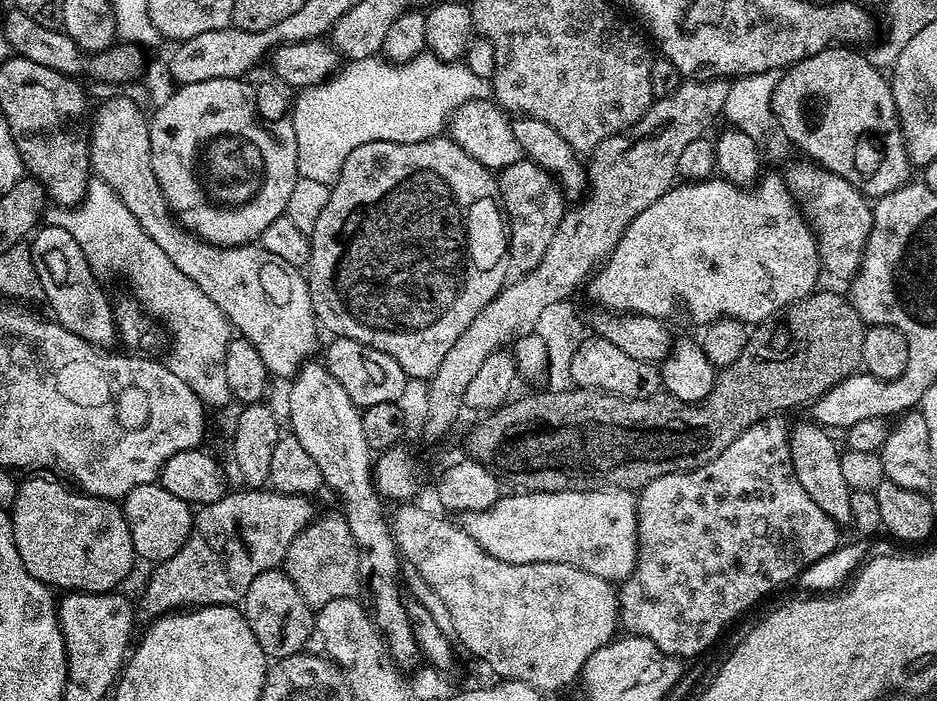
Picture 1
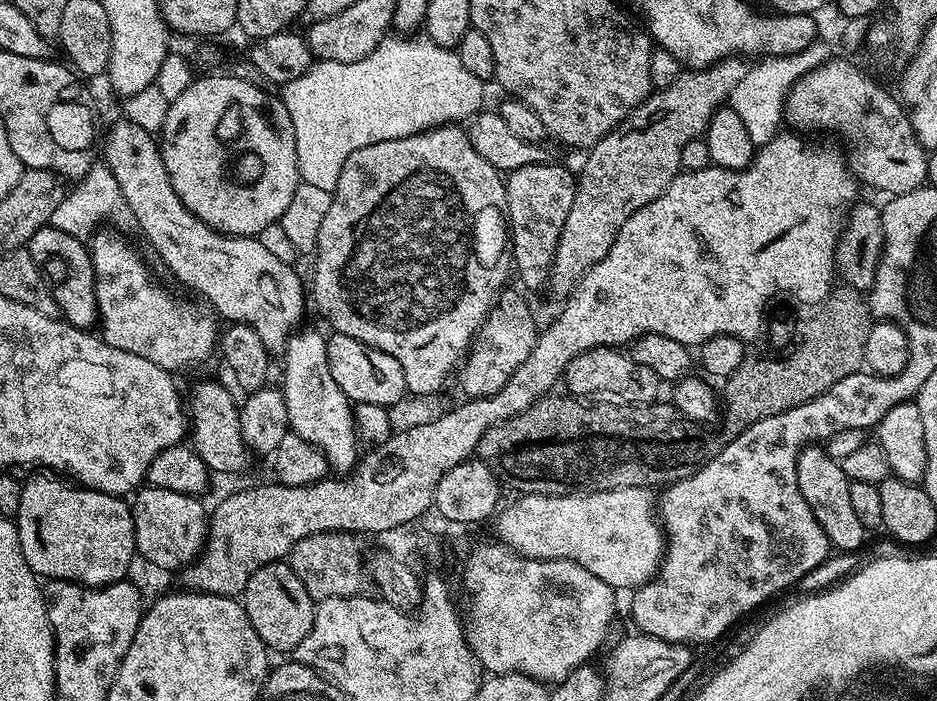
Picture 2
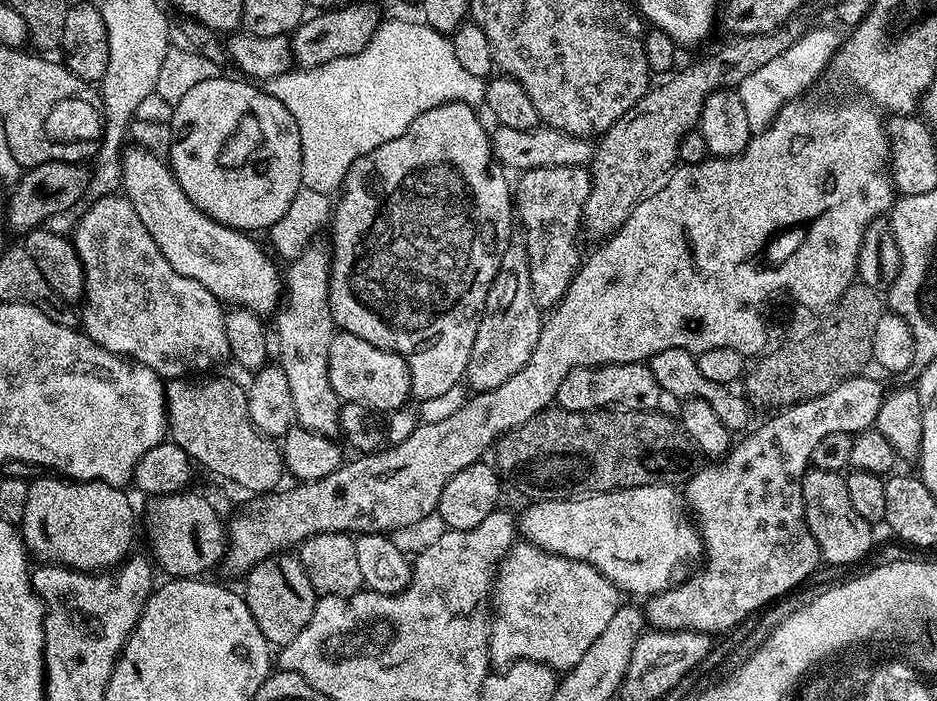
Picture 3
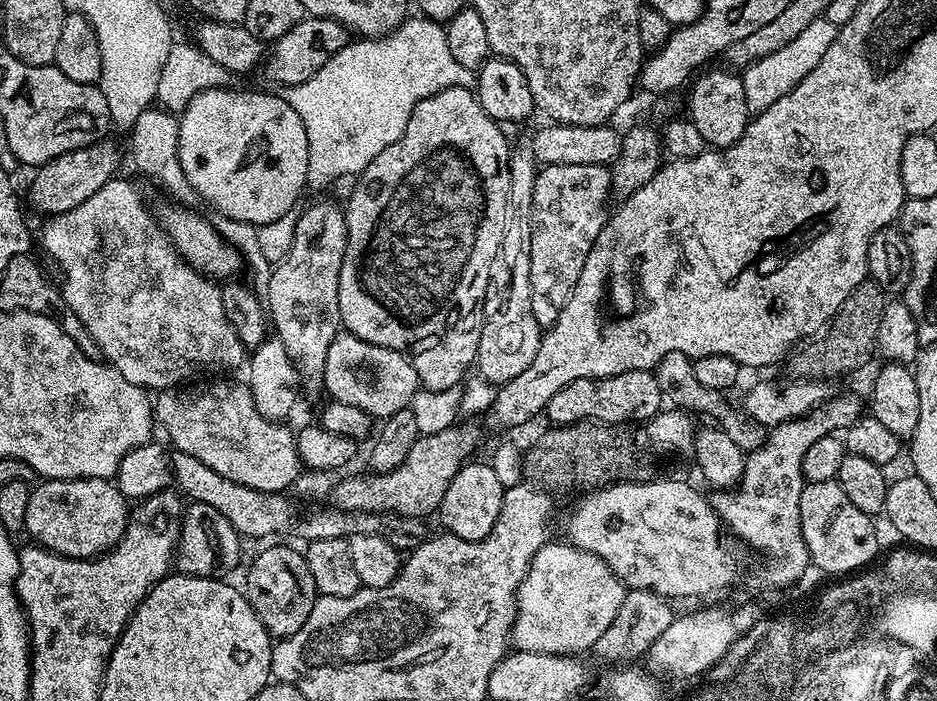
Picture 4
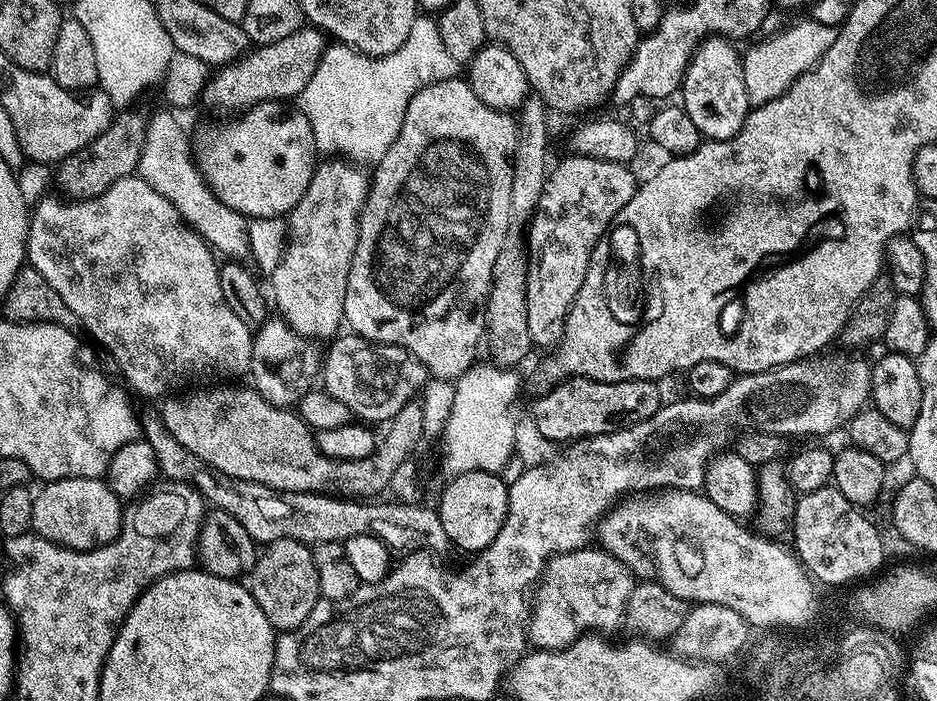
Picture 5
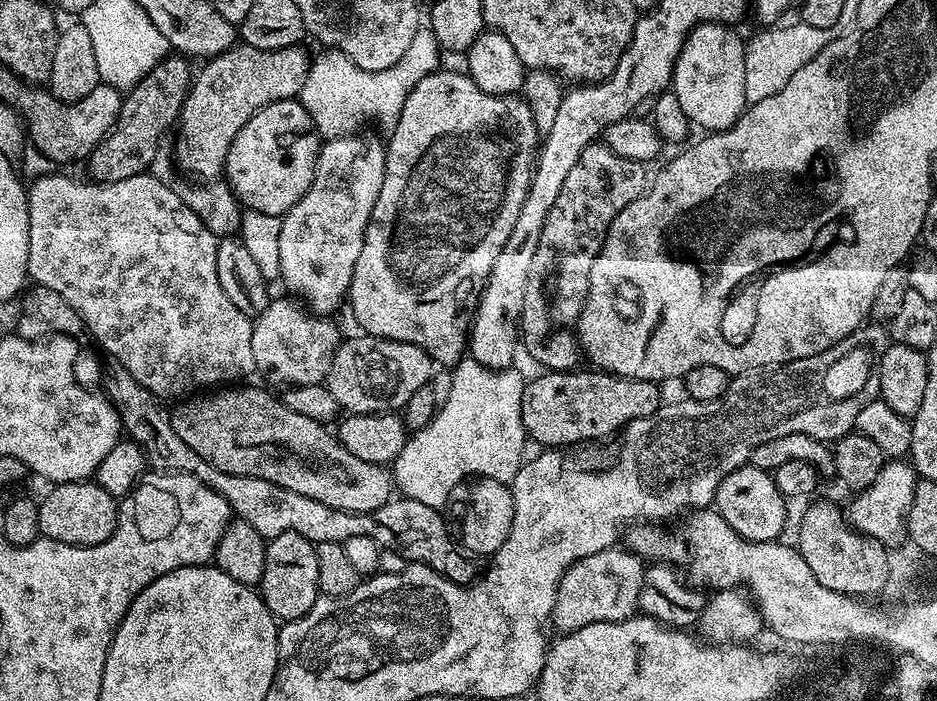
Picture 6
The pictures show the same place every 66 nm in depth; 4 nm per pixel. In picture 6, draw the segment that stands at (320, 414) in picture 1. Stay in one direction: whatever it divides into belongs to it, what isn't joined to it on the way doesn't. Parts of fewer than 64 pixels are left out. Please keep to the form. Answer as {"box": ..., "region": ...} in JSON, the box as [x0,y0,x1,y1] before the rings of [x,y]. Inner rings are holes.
{"box":[278,135,385,314],"region":[[[342,135],[321,143],[310,190],[306,190],[306,194],[302,194],[299,202],[281,219],[281,233],[278,234],[279,279],[293,292],[289,292],[293,297],[320,314],[332,314],[340,303],[345,303],[348,287],[354,278],[354,266],[358,266],[358,254],[362,254],[366,226],[370,222],[370,214],[374,214],[378,190],[382,190],[385,145],[376,136],[360,135]]]}

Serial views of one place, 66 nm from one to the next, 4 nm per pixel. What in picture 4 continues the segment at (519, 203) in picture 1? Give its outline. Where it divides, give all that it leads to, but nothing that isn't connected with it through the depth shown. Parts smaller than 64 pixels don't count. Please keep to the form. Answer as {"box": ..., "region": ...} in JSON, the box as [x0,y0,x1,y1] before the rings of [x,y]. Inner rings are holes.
{"box":[530,164,612,330],"region":[[[545,164],[537,171],[530,234],[530,306],[541,329],[547,330],[562,314],[562,306],[578,286],[578,274],[610,215],[608,196],[612,195],[612,174],[603,164]]]}

